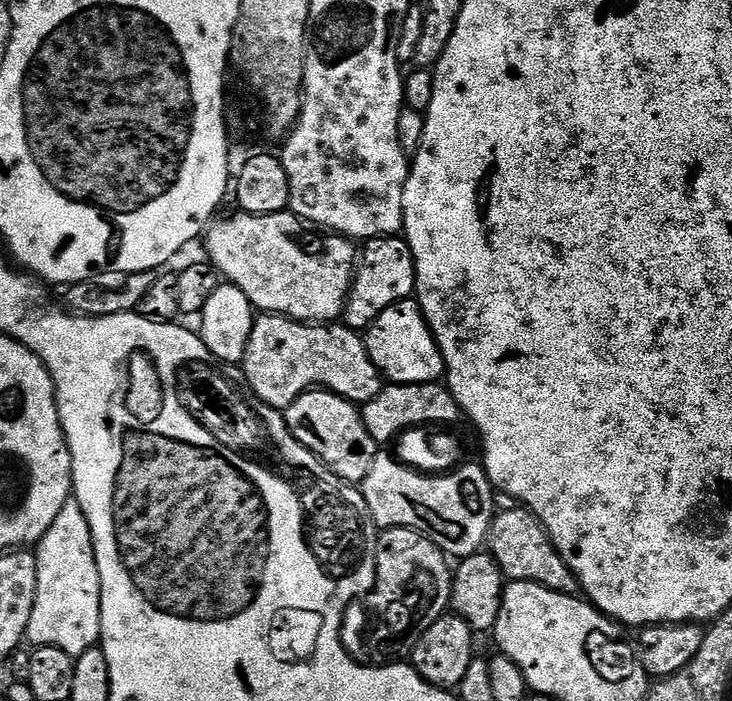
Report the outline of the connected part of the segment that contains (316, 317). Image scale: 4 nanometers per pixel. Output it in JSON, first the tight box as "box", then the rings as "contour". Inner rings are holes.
{"box":[207,210,358,322],"contour":[[[291,210],[265,216],[237,211],[235,215],[229,220],[217,219],[207,229],[207,259],[227,283],[246,294],[253,309],[264,314],[289,316],[301,322],[336,322],[343,317],[358,267],[358,248],[353,241],[339,234],[325,235]]]}

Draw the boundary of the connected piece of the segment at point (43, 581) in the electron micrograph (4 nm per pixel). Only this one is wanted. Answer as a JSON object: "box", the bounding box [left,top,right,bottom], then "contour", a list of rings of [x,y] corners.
{"box":[26,498,100,656],"contour":[[[69,498],[58,512],[54,526],[46,530],[40,543],[35,545],[38,566],[38,590],[34,598],[34,614],[26,637],[29,645],[58,646],[71,656],[86,654],[86,650],[100,644],[100,575],[90,534],[90,522],[82,514],[82,506]]]}

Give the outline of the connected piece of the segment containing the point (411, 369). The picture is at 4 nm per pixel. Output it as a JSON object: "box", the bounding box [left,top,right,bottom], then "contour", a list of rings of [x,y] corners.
{"box":[363,298,445,384],"contour":[[[409,298],[382,310],[363,333],[364,345],[385,381],[394,384],[435,384],[445,375],[444,359],[415,299]]]}

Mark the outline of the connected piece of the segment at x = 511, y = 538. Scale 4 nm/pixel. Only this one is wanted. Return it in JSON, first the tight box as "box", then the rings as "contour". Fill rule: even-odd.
{"box":[487,506,580,596],"contour":[[[511,506],[505,512],[497,511],[488,528],[487,551],[498,562],[509,581],[521,580],[546,586],[563,596],[580,596],[580,583],[575,574],[566,566],[562,554],[554,546],[548,532],[540,524],[539,518],[523,506]]]}

